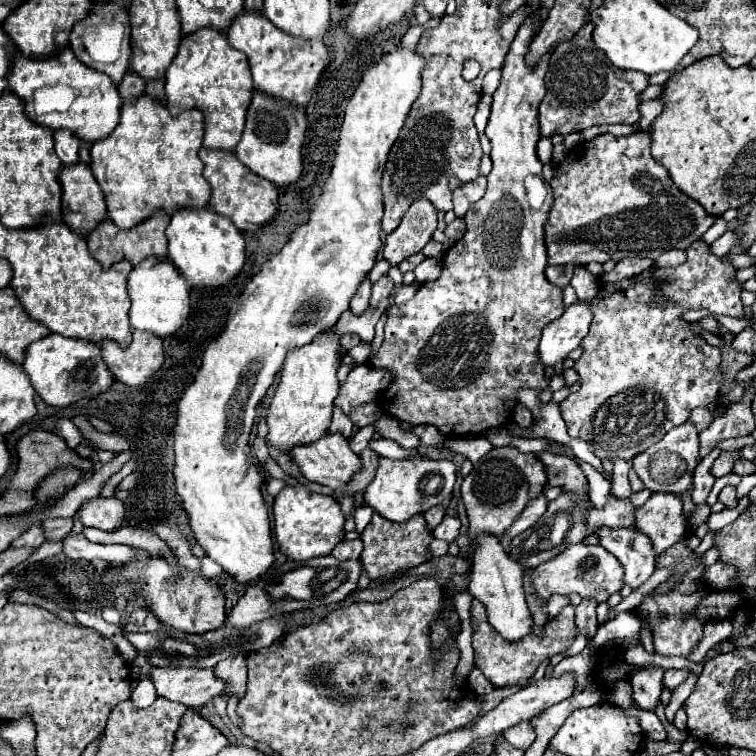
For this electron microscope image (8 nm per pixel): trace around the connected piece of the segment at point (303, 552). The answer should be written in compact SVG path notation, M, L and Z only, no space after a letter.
M303 485L285 487L273 505L275 515L275 539L279 543L279 551L293 561L303 561L311 557L329 555L335 545L345 539L345 517L341 513L339 503L329 495L311 493Z

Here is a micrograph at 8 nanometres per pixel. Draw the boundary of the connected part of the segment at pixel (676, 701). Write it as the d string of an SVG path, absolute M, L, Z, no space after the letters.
M691 675L691 679L687 679L683 685L679 685L675 691L673 691L673 695L671 695L671 699L669 699L669 703L667 703L667 707L665 707L665 717L667 717L667 721L673 725L673 719L675 719L675 713L683 707L683 703L685 703L685 699L691 695L691 691L695 689L695 683L697 683L697 679L695 679L695 675Z

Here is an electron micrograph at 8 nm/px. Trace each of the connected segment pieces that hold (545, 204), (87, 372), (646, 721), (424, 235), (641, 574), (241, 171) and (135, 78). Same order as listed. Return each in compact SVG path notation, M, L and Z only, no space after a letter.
M535 11L521 27L519 33L515 37L515 41L511 43L511 49L505 57L503 63L503 77L501 83L497 87L497 91L493 93L493 107L491 107L491 119L489 125L485 129L485 135L491 141L491 159L493 159L493 171L489 173L487 181L487 193L483 195L481 201L477 201L465 215L467 221L467 233L463 235L463 239L459 239L443 257L443 273L437 281L431 283L423 283L419 287L419 291L415 293L415 297L403 305L391 305L387 311L387 323L385 323L385 341L379 349L379 353L369 361L369 365L373 367L381 367L381 369L389 369L395 375L395 381L389 385L389 389L383 393L381 397L381 407L397 417L399 421L407 421L411 425L435 425L439 429L441 435L451 437L451 435L483 435L489 429L495 427L505 427L511 421L511 411L513 407L519 403L517 399L517 391L519 389L537 389L543 391L549 387L549 381L545 377L545 365L541 365L541 361L537 361L537 345L539 345L539 337L543 327L561 317L565 305L563 305L563 289L559 289L557 285L549 283L545 277L545 267L547 267L547 253L545 253L545 221L549 217L549 209L553 207L553 193L549 183L543 179L541 175L541 167L543 163L537 157L537 141L541 139L539 135L539 119L537 119L537 109L541 99L545 97L545 73L547 73L547 61L549 61L549 53L547 57L541 57L541 63L537 63L535 67L527 67L525 65L525 55L529 53L529 41L531 41L531 33L535 31L535 23L539 19L539 13Z
M55 333L47 335L45 339L37 343L31 343L29 349L25 351L25 361L21 367L25 369L39 397L47 405L53 405L53 407L67 407L83 397L101 395L113 383L113 377L101 359L99 345L77 341L77 339L67 339Z
M623 709L623 711L629 713L629 715L637 715L639 717L639 721L641 721L645 733L647 733L647 737L651 737L653 741L665 741L667 731L665 731L661 719L655 713L643 711L643 709Z
M427 199L415 201L401 219L401 225L387 235L383 257L389 261L389 265L399 265L405 257L419 253L431 241L435 229L437 209Z
M599 529L601 547L613 553L625 569L623 581L631 589L641 587L655 571L655 553L647 535L631 529Z
M201 149L199 157L205 165L203 177L209 181L213 193L209 201L209 209L229 217L233 225L239 231L253 231L255 227L261 227L269 223L277 215L277 189L271 181L261 179L259 175L251 173L241 161L235 157L235 153L227 151L213 151L213 149Z
M129 71L119 85L119 93L123 97L123 103L133 103L137 97L141 97L143 91L145 91L145 81L133 71Z

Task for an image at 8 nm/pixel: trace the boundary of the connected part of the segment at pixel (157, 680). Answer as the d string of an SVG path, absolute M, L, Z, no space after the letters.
M165 667L149 669L149 679L157 689L157 697L183 703L185 707L205 705L209 699L219 697L225 683L213 675L213 669L193 667Z

